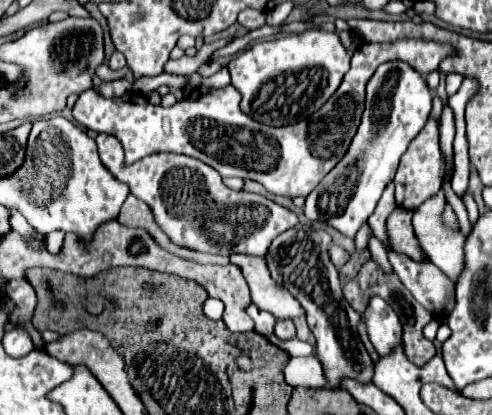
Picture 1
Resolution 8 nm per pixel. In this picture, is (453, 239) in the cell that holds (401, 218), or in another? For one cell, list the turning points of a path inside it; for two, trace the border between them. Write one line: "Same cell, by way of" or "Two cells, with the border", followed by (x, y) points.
Two cells, with the border (413, 211), (413, 227), (417, 239), (420, 241), (421, 247), (424, 249), (424, 252)

